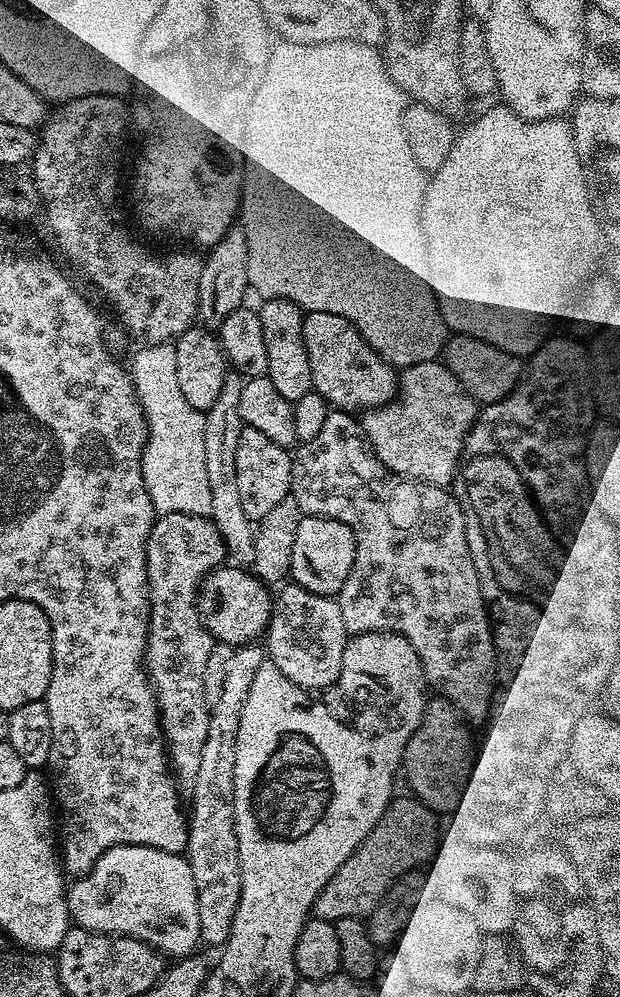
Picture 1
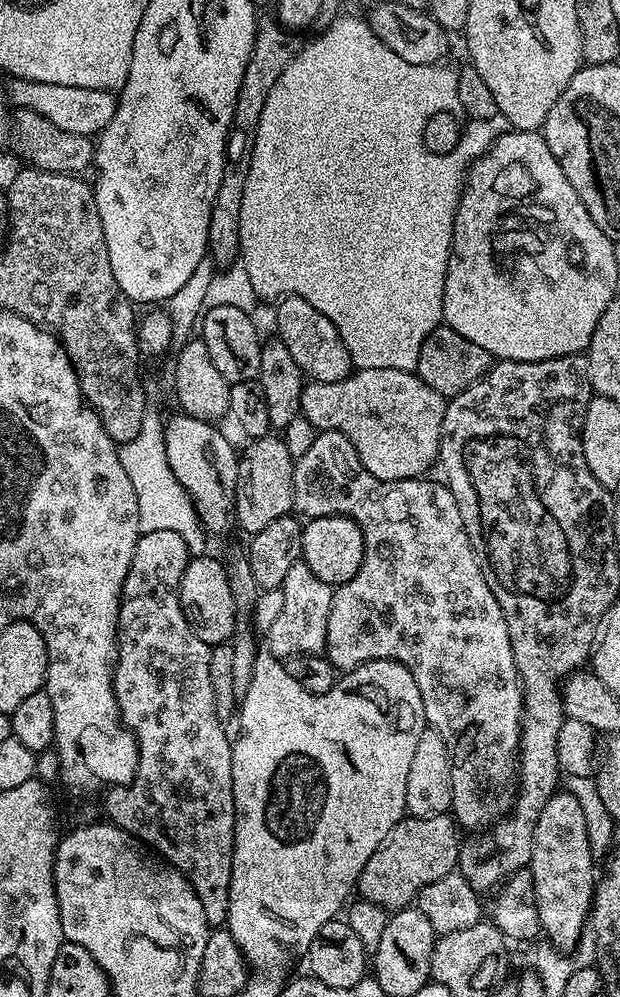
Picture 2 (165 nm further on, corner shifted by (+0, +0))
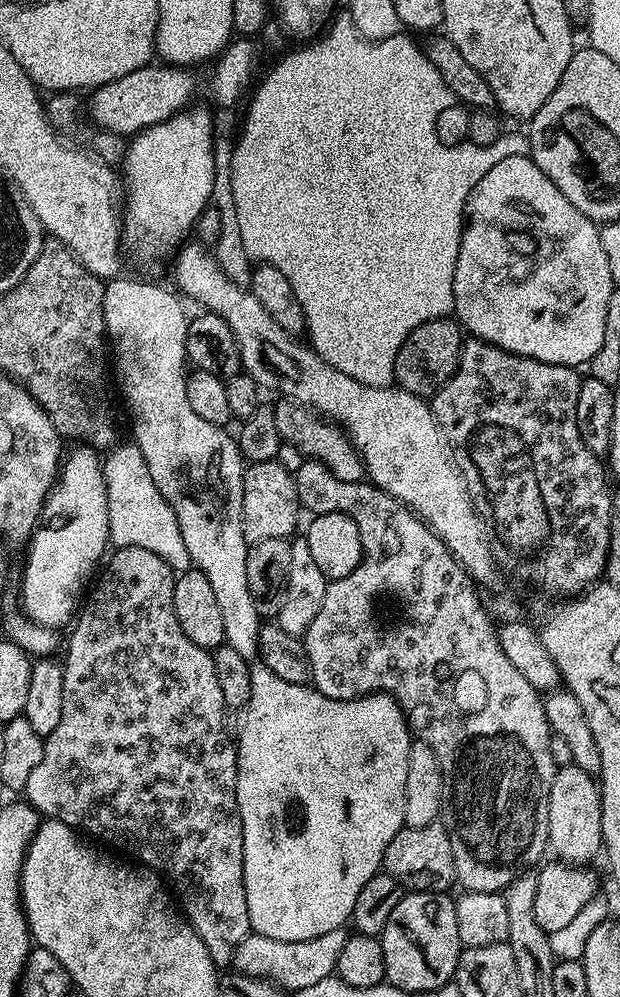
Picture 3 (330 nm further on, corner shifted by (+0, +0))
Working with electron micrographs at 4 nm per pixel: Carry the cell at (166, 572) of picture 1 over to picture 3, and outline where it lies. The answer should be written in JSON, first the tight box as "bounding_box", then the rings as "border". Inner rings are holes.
{"bounding_box":[22,546,252,969],"border":[[[142,546],[116,548],[113,556],[106,560],[108,569],[100,576],[96,589],[92,592],[92,600],[85,599],[74,623],[72,633],[68,636],[68,649],[62,655],[62,718],[54,734],[44,737],[42,762],[30,774],[22,793],[23,799],[31,804],[41,817],[69,824],[89,837],[97,836],[124,852],[129,852],[141,865],[155,870],[170,885],[171,891],[178,897],[179,907],[192,924],[192,928],[206,942],[206,950],[210,950],[210,958],[217,969],[229,967],[235,957],[236,948],[252,932],[250,914],[246,906],[246,886],[244,885],[244,847],[242,846],[242,818],[236,801],[236,758],[237,745],[228,737],[224,729],[226,709],[222,690],[218,686],[218,678],[214,675],[212,652],[202,646],[194,646],[186,634],[182,634],[182,626],[178,626],[178,618],[174,614],[174,586],[176,576],[172,567],[158,554],[150,550],[142,550]]]}

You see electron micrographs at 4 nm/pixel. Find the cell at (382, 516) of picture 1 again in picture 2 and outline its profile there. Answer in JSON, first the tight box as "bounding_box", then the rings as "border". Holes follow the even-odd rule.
{"bounding_box":[292,431,524,834],"border":[[[317,431],[310,450],[294,461],[292,477],[292,502],[301,517],[347,516],[364,535],[364,557],[358,574],[354,574],[350,582],[339,585],[332,594],[324,647],[329,662],[337,673],[343,674],[371,660],[396,660],[414,674],[418,694],[422,694],[427,727],[442,734],[452,763],[451,815],[461,829],[469,828],[475,834],[491,829],[511,813],[514,803],[524,688],[514,662],[502,606],[498,606],[498,598],[494,598],[490,586],[486,586],[454,494],[447,483],[435,484],[429,478],[374,478],[374,474],[362,466],[350,438],[341,432]]]}

